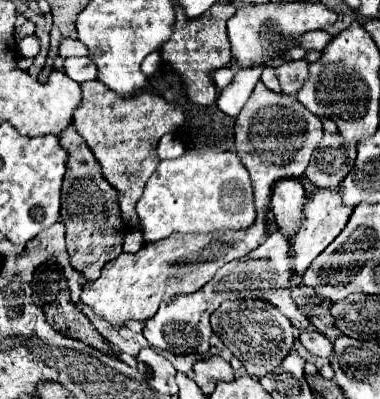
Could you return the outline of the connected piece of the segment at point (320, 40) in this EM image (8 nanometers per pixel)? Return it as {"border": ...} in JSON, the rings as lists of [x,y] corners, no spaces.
{"border":[[[314,30],[314,32],[304,32],[298,40],[296,40],[296,44],[298,46],[302,46],[302,48],[306,48],[306,50],[318,50],[318,52],[322,52],[326,46],[328,46],[328,40],[330,40],[332,36],[328,34],[328,32],[324,32],[324,30]]]}

